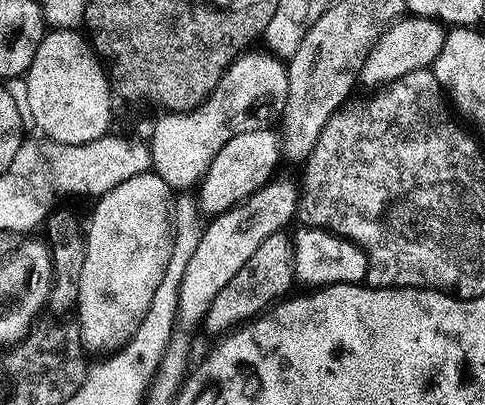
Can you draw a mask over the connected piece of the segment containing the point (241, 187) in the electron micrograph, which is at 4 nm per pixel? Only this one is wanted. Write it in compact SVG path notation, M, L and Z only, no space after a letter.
M263 127L236 133L232 139L228 139L228 143L224 143L224 147L220 147L197 190L199 193L196 196L196 205L203 214L227 213L232 206L239 205L246 197L251 197L275 176L274 167L280 163L280 137L272 130L273 128Z

